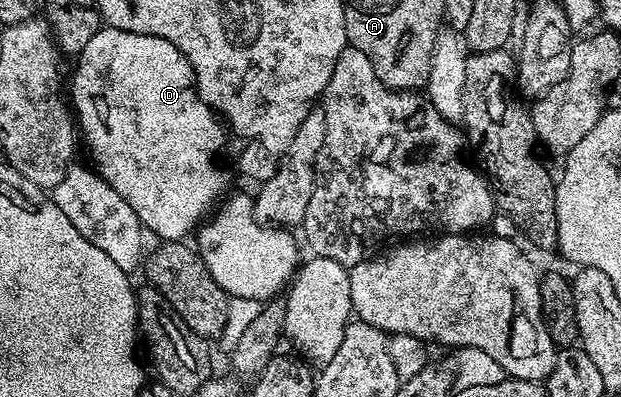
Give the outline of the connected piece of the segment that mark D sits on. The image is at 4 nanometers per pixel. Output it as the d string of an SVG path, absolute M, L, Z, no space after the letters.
M103 26L97 34L93 34L89 46L81 50L76 64L79 65L76 66L75 77L71 80L69 100L73 105L78 127L81 129L82 139L84 136L88 146L91 147L91 156L95 159L94 171L129 204L130 209L137 214L143 228L150 235L152 232L153 235L160 236L158 239L163 242L186 241L187 235L190 232L192 235L198 229L204 217L220 203L224 195L223 187L227 184L227 176L219 169L219 155L223 152L223 143L226 142L228 133L225 131L224 121L199 97L199 91L195 89L195 75L185 54L181 54L181 50L173 46L173 42L165 42L165 38L157 38L149 34L133 34L129 30L117 30L110 26Z

